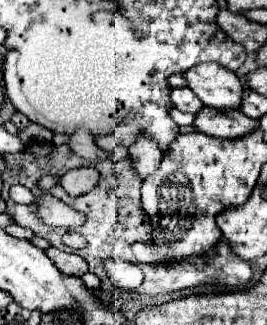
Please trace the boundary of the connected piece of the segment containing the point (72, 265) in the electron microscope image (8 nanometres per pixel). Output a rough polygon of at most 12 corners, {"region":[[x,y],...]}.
{"region":[[56,247],[44,253],[66,275],[84,275],[86,263],[76,253],[66,253]]}

